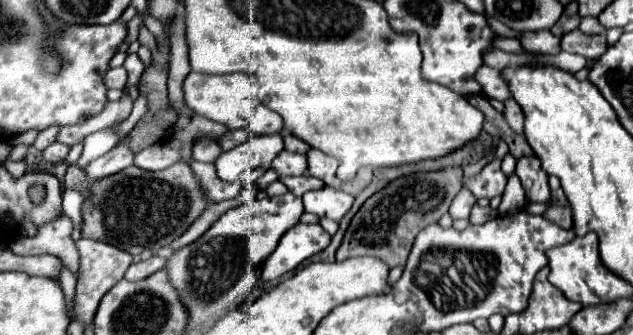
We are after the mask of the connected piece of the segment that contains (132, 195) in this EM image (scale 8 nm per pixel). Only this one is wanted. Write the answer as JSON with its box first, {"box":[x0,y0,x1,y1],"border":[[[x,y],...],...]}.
{"box":[64,161,208,255],"border":[[[182,161],[164,171],[152,173],[132,165],[112,177],[106,177],[100,185],[94,187],[92,195],[86,193],[86,185],[88,177],[76,165],[70,165],[64,177],[64,187],[78,187],[84,195],[82,237],[104,243],[108,241],[110,245],[120,247],[130,255],[142,255],[144,251],[156,251],[170,245],[200,217],[208,205],[192,169]]]}

